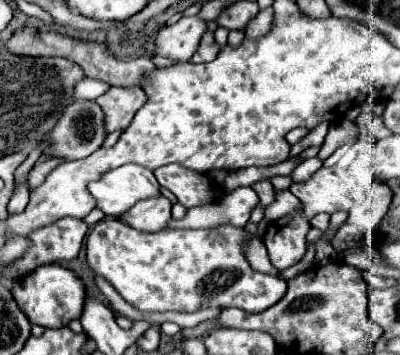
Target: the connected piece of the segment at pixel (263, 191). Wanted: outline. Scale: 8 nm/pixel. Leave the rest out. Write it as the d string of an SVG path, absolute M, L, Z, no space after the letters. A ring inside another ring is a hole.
M264 179L264 181L258 181L258 183L254 183L252 185L252 189L258 193L258 197L260 197L260 203L266 207L268 205L268 201L274 201L274 187L272 187L272 183L270 183L270 179Z

